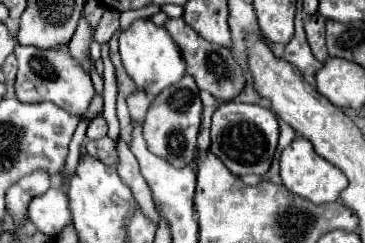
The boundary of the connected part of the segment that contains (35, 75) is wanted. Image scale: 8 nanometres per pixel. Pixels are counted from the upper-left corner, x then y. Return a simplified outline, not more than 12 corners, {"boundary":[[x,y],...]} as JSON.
{"boundary":[[70,46],[16,48],[20,102],[84,116],[96,94]]}

